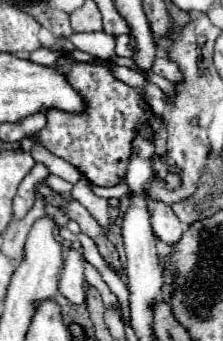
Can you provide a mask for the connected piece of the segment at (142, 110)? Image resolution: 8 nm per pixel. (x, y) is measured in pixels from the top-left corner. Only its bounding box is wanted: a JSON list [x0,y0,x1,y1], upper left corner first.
[37,63,163,187]

